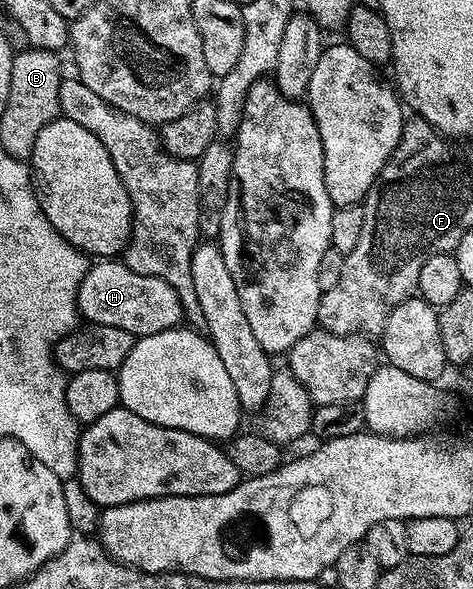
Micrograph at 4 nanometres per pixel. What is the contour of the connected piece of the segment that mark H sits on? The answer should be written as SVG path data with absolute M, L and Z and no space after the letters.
M101 258L90 263L77 291L77 310L82 321L99 326L117 326L134 336L150 336L171 330L182 323L179 294L163 278L135 274L120 259Z

